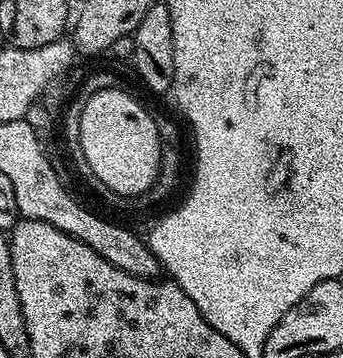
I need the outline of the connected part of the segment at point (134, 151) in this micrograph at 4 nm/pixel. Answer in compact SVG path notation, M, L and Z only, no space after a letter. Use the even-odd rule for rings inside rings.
M104 89L87 99L79 119L79 143L87 157L90 172L106 185L110 194L136 199L157 184L161 139L154 114L148 113L123 89Z

